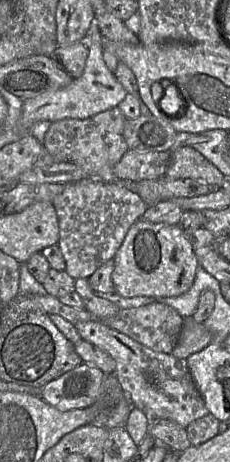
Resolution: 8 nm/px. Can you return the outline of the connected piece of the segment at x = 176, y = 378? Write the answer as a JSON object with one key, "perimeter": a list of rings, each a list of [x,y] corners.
{"perimeter":[[[99,320],[73,325],[83,340],[97,346],[113,358],[116,363],[115,375],[133,408],[143,411],[151,422],[166,419],[186,428],[194,420],[210,413],[192,379],[185,359],[155,352],[107,327]]]}

